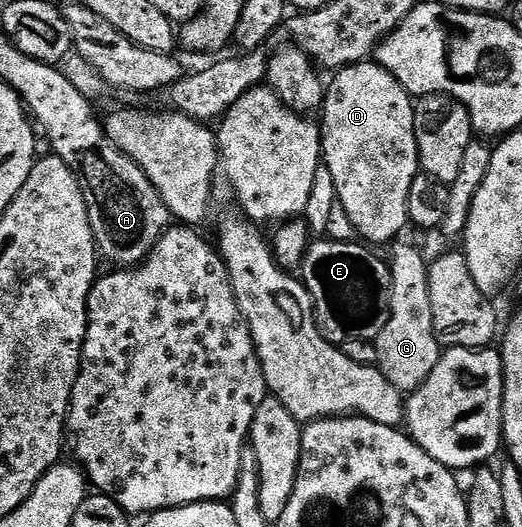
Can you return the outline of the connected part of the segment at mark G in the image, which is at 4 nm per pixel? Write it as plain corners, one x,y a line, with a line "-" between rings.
415,246
394,247
395,255
389,258
391,267
391,315
381,332
381,336
374,341
378,369
401,392
414,392
419,385
433,372
433,368
439,363
441,347
439,339
435,337
433,328
433,308
429,304
429,280
427,279
428,259
423,259
423,254

